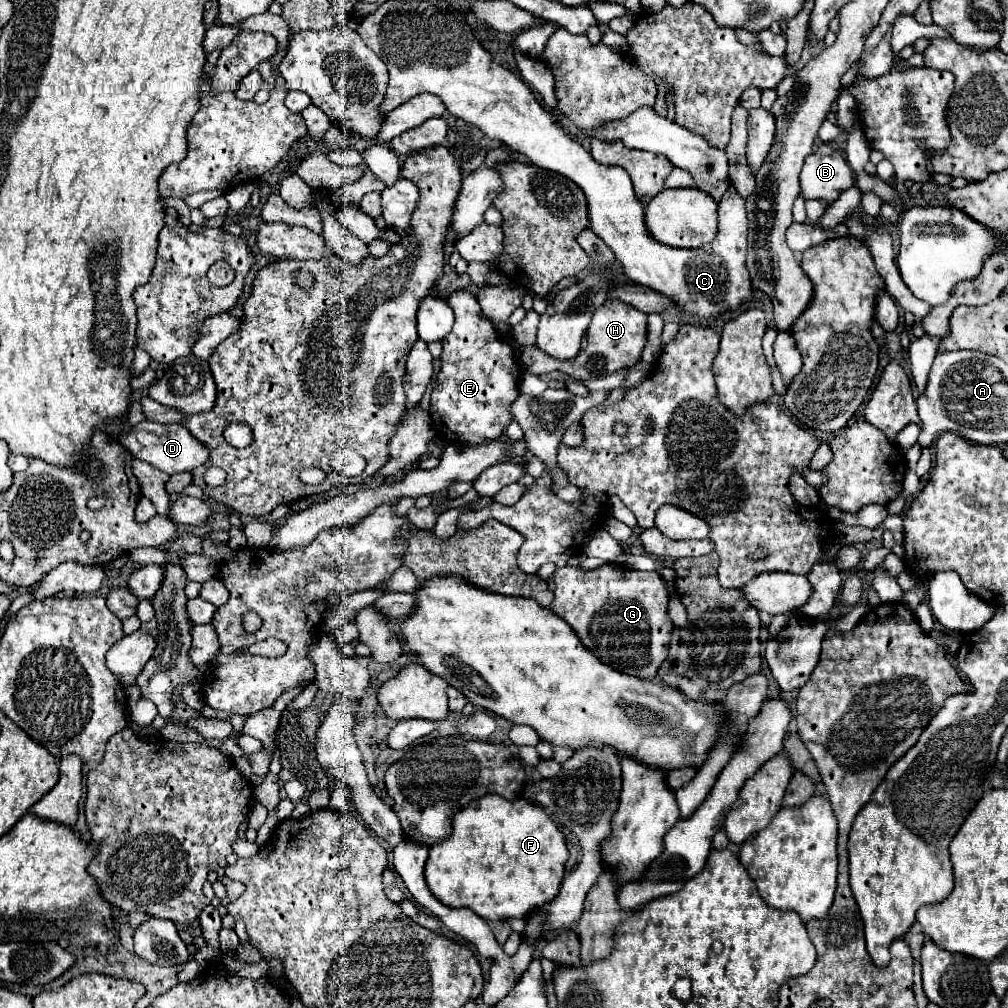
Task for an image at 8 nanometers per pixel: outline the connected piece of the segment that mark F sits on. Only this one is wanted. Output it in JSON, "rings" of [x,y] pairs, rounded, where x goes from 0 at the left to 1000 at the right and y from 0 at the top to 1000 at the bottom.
{"rings":[[[479,789],[451,807],[447,820],[447,828],[426,842],[426,852],[422,856],[426,884],[443,900],[463,900],[481,914],[507,910],[521,912],[555,888],[564,842],[559,826],[535,799],[525,797],[523,793],[503,795],[495,789]]]}

